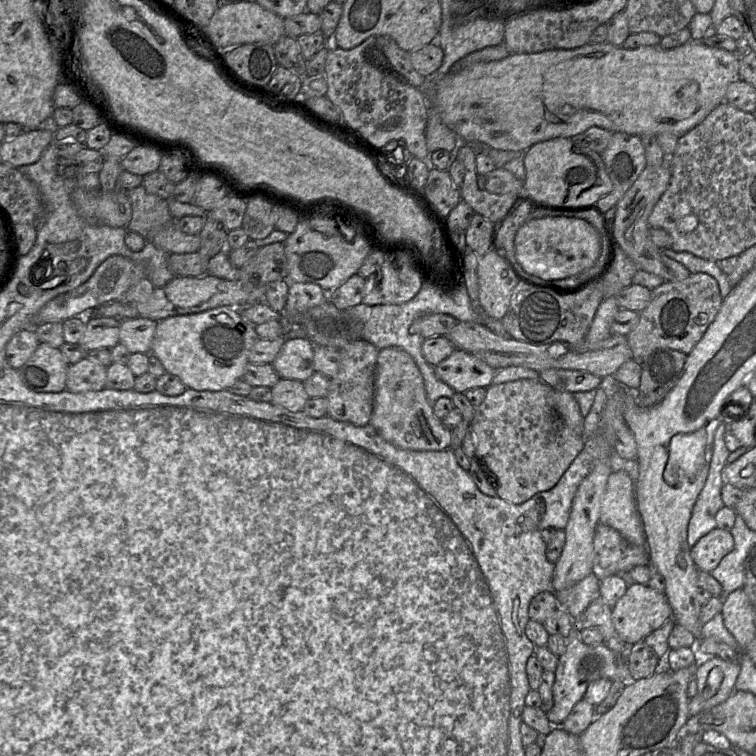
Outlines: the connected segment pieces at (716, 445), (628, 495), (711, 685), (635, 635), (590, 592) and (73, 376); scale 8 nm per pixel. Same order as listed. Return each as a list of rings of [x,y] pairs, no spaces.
[[[721,422],[714,434],[707,478],[695,501],[688,523],[687,542],[690,548],[702,536],[717,527],[715,515],[724,506],[721,498],[721,489],[724,484],[722,471],[730,454],[724,442],[724,433],[727,427],[729,424]]]
[[[613,471],[601,499],[599,523],[618,531],[629,543],[646,546],[635,502],[635,482],[625,471]]]
[[[718,656],[700,657],[695,679],[697,694],[689,700],[689,715],[696,715],[724,702],[734,691],[740,663],[728,662]]]
[[[629,584],[625,594],[612,607],[612,622],[628,646],[648,636],[673,617],[664,593],[647,585]]]
[[[592,572],[574,586],[555,593],[560,607],[566,610],[572,620],[600,596],[599,583],[600,580]]]
[[[85,357],[69,366],[66,389],[72,393],[100,391],[106,387],[107,367]]]

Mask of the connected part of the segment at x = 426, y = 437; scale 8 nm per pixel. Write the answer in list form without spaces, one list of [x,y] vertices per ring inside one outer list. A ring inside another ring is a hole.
[[[398,347],[384,348],[377,356],[374,409],[370,424],[385,440],[402,449],[439,451],[452,447],[451,431],[434,415],[416,363]]]

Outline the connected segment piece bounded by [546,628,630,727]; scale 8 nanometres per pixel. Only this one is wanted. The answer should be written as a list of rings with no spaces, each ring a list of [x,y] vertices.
[[[575,628],[572,635],[567,638],[565,653],[558,657],[558,664],[554,674],[553,706],[546,712],[548,720],[554,727],[562,725],[575,704],[583,699],[591,682],[601,678],[607,678],[611,681],[630,681],[630,673],[625,656],[617,656],[604,644],[585,644],[580,639]]]

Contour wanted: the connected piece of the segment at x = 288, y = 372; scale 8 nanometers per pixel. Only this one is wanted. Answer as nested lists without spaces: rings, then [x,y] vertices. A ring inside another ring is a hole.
[[[307,338],[285,339],[272,362],[282,379],[304,382],[314,374],[314,345]]]

